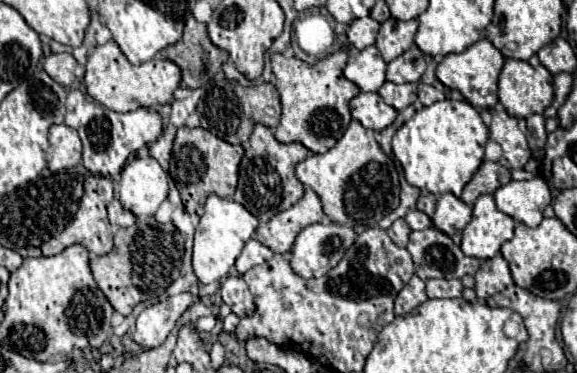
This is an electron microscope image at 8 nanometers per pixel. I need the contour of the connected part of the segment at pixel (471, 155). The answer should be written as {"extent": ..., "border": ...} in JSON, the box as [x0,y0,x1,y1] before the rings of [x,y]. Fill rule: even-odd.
{"extent":[392,98,488,196],"border":[[[446,98],[416,112],[416,116],[396,132],[392,148],[404,168],[408,184],[422,190],[426,188],[432,194],[452,192],[460,196],[462,188],[484,160],[486,142],[488,128],[476,108],[464,100],[452,102],[452,99]]]}

